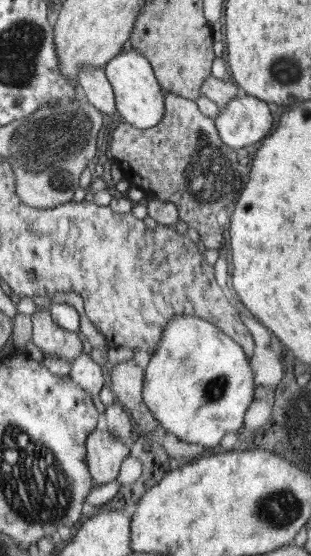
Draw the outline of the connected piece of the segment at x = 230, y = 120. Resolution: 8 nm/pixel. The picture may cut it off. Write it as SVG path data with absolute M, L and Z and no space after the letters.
M240 93L221 109L214 123L222 142L237 150L264 139L273 128L273 114L265 101Z

